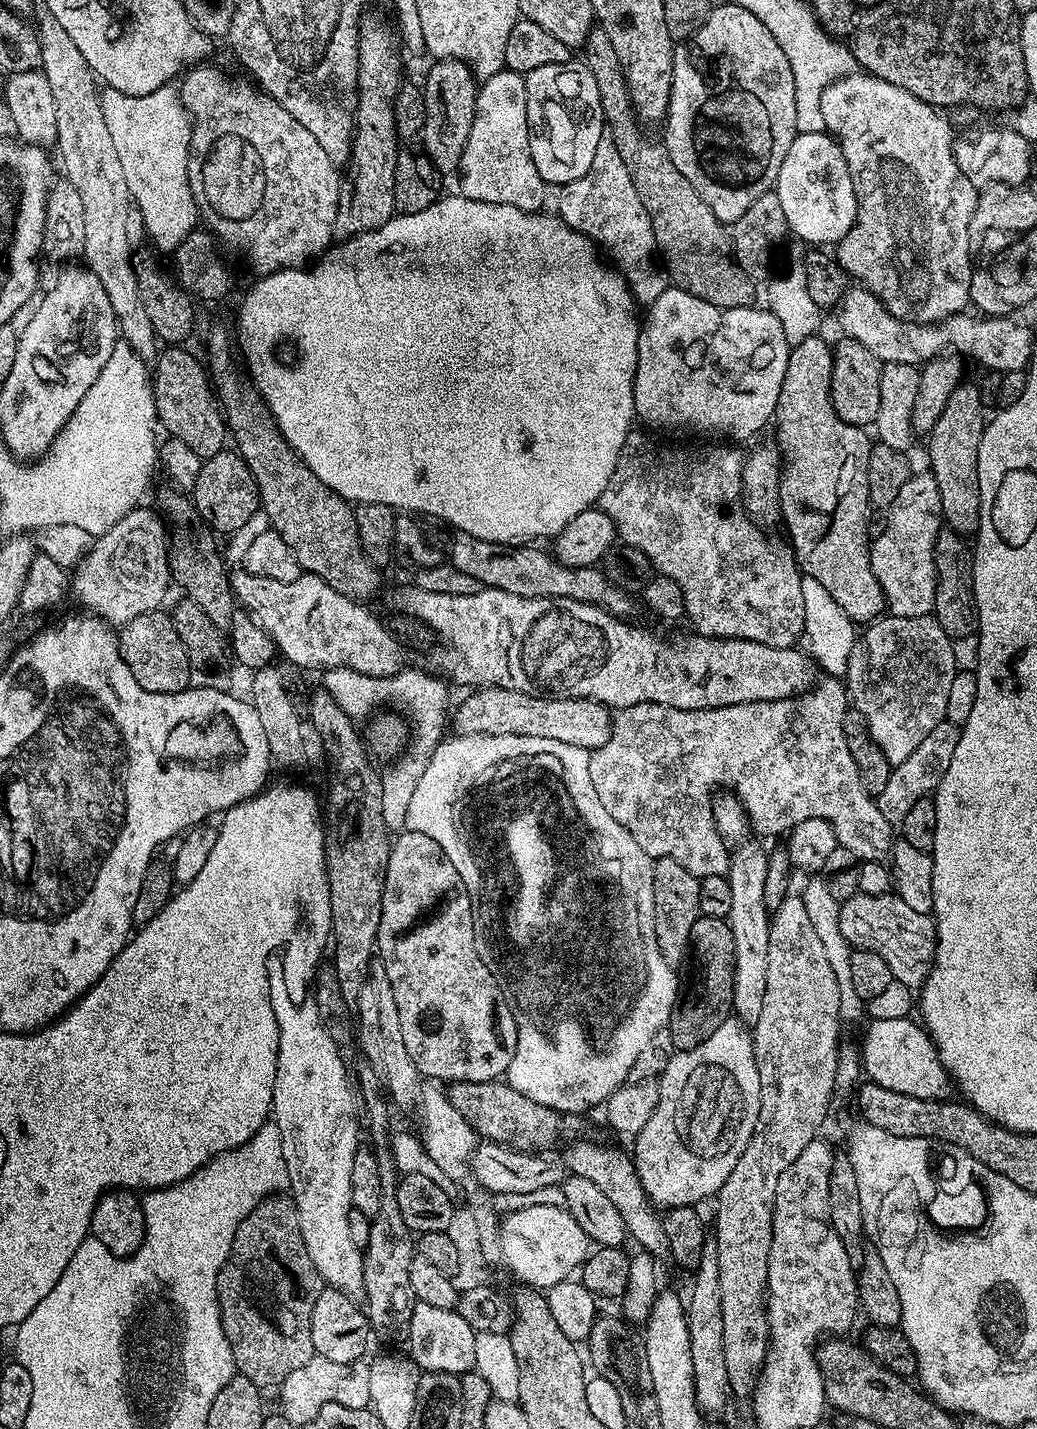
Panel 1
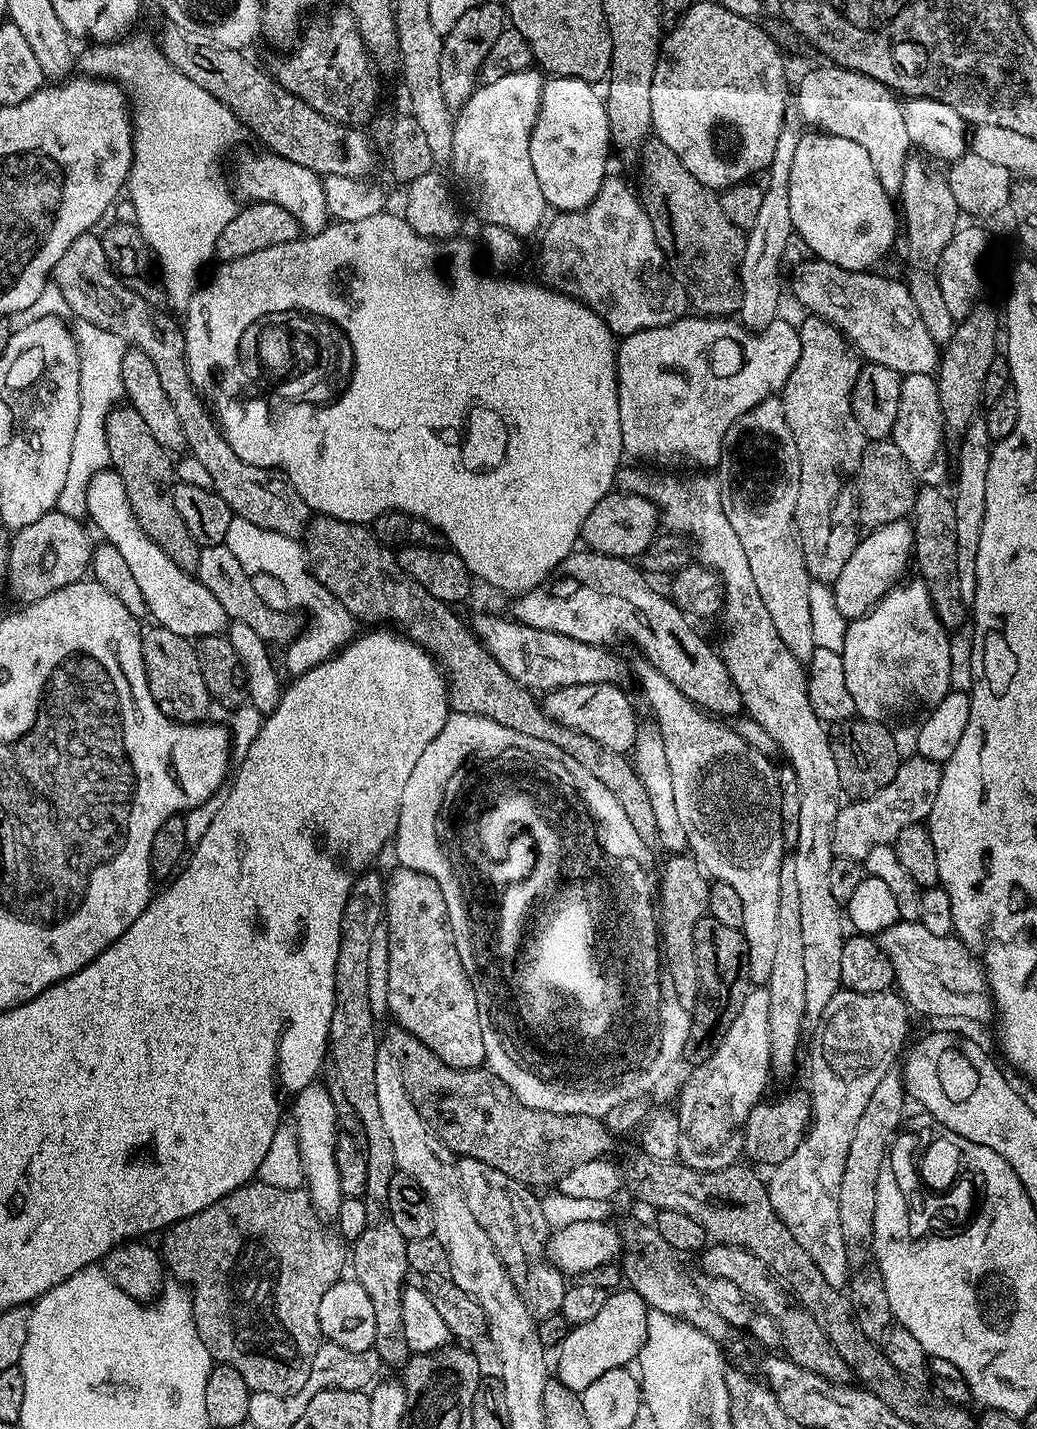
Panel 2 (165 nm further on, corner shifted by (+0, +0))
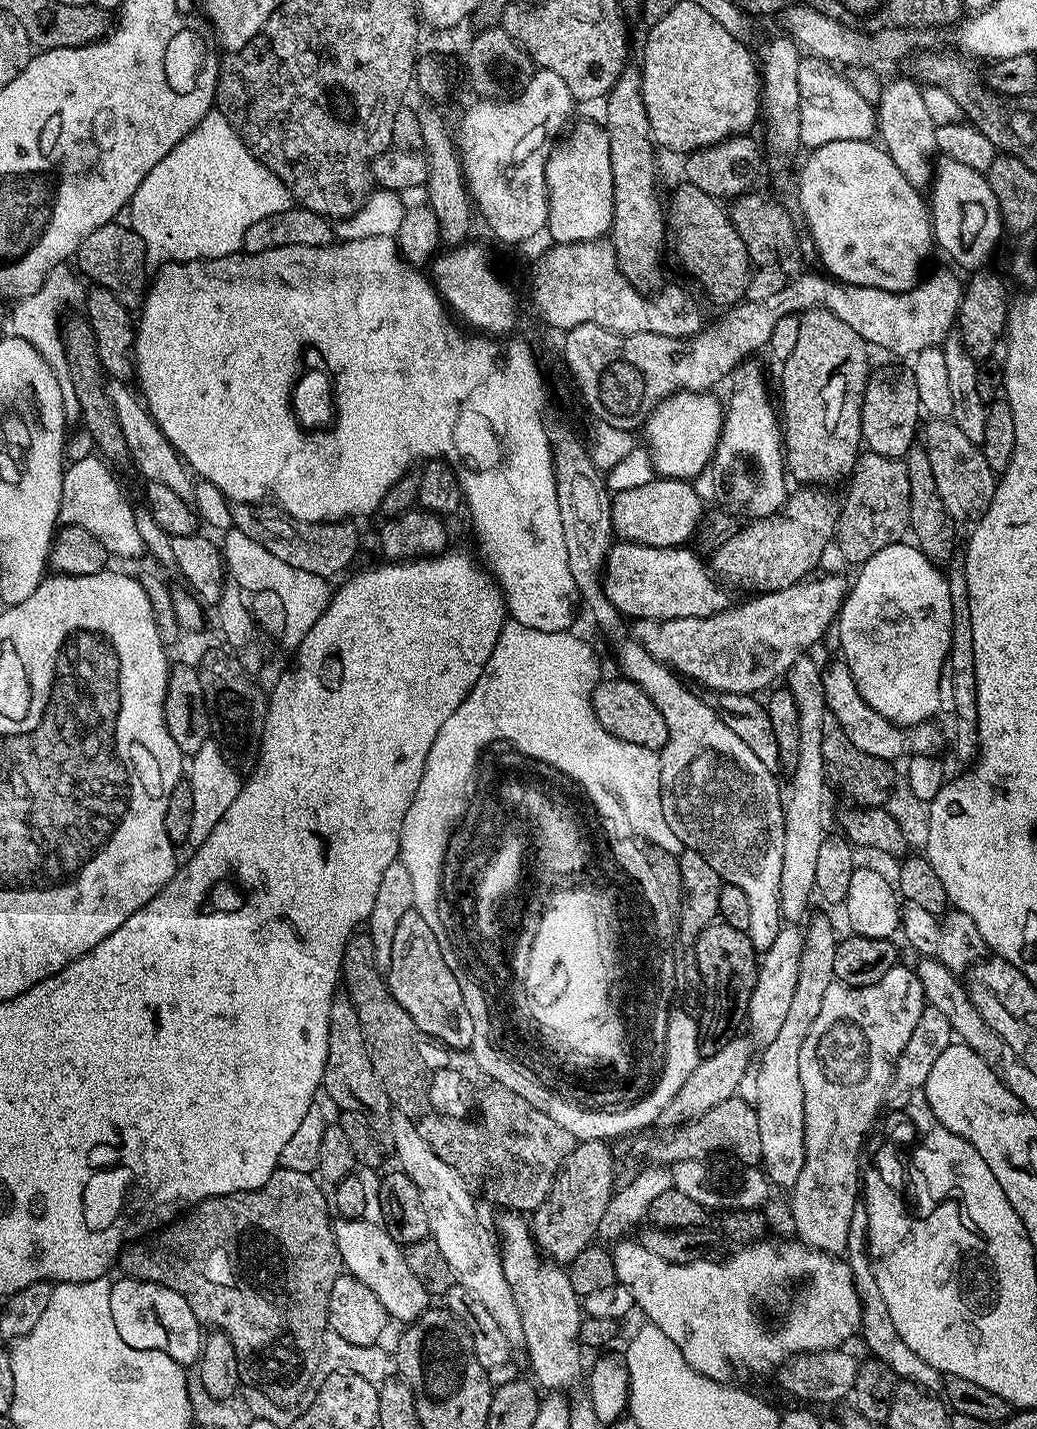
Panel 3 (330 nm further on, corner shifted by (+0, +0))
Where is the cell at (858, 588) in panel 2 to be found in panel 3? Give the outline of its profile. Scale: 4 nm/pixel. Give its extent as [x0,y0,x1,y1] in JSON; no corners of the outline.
[634,576,846,696]

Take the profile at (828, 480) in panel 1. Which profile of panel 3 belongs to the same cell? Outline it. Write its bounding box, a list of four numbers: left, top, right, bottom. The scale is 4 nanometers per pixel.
[780,308,870,486]

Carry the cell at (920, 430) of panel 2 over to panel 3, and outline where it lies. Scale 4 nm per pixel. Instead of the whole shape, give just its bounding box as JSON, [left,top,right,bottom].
[922,418,997,522]

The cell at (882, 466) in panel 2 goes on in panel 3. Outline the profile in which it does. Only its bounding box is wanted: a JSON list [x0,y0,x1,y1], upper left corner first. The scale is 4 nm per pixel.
[834,451,910,566]

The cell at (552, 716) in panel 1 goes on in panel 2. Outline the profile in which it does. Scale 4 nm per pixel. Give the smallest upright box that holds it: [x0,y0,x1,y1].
[542,684,638,754]

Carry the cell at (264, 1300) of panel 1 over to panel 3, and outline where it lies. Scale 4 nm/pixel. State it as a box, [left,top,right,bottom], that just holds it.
[118,1167,344,1406]

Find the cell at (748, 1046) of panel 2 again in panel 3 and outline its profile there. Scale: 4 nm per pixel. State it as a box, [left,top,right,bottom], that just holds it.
[746,926,804,1045]

